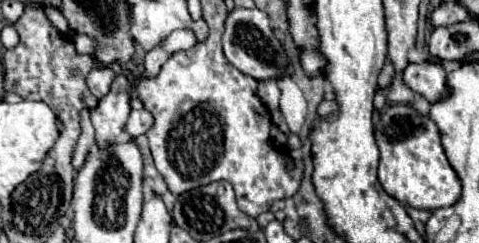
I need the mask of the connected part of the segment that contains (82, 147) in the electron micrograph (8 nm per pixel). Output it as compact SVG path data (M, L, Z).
M83 108L79 112L79 116L81 116L81 136L77 140L77 146L75 146L73 158L71 158L71 166L73 166L75 172L85 164L85 158L87 158L91 146L93 146L93 124L89 120L89 110Z

